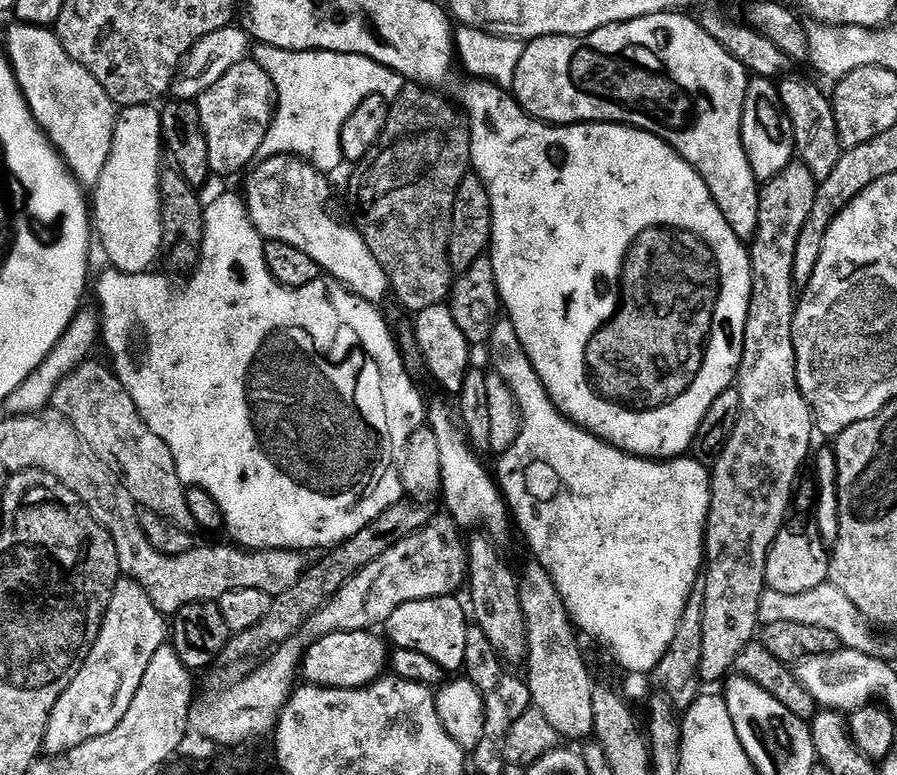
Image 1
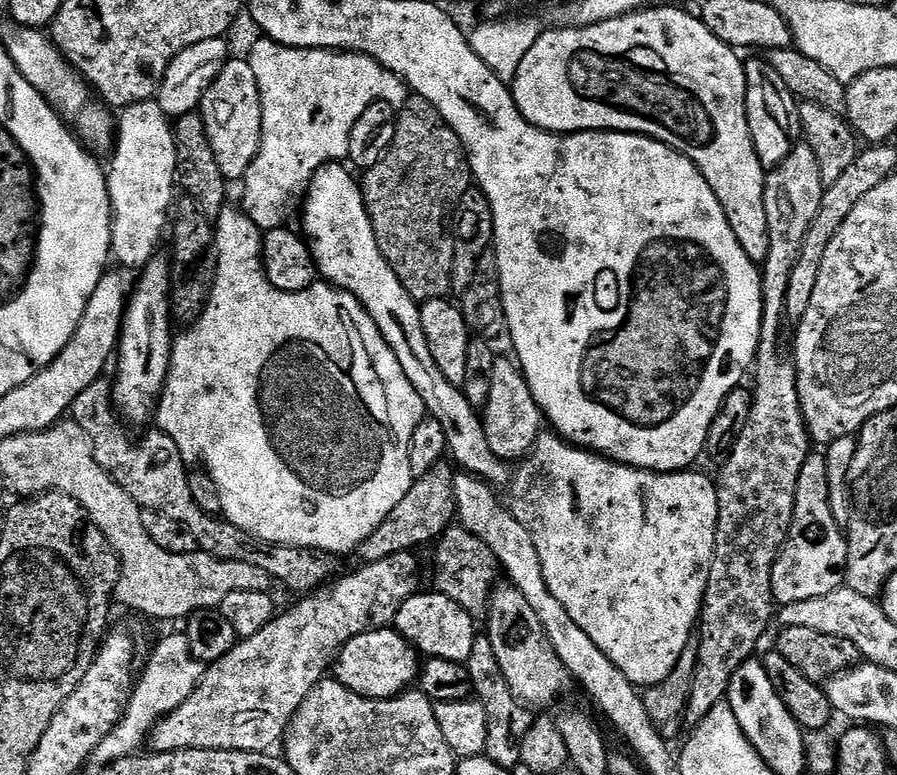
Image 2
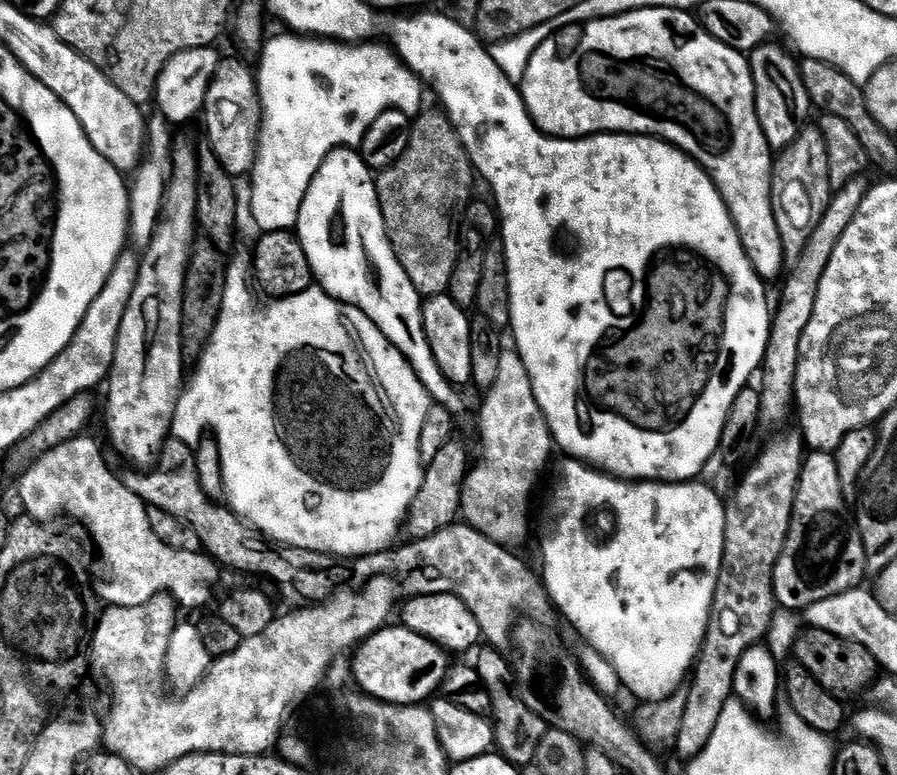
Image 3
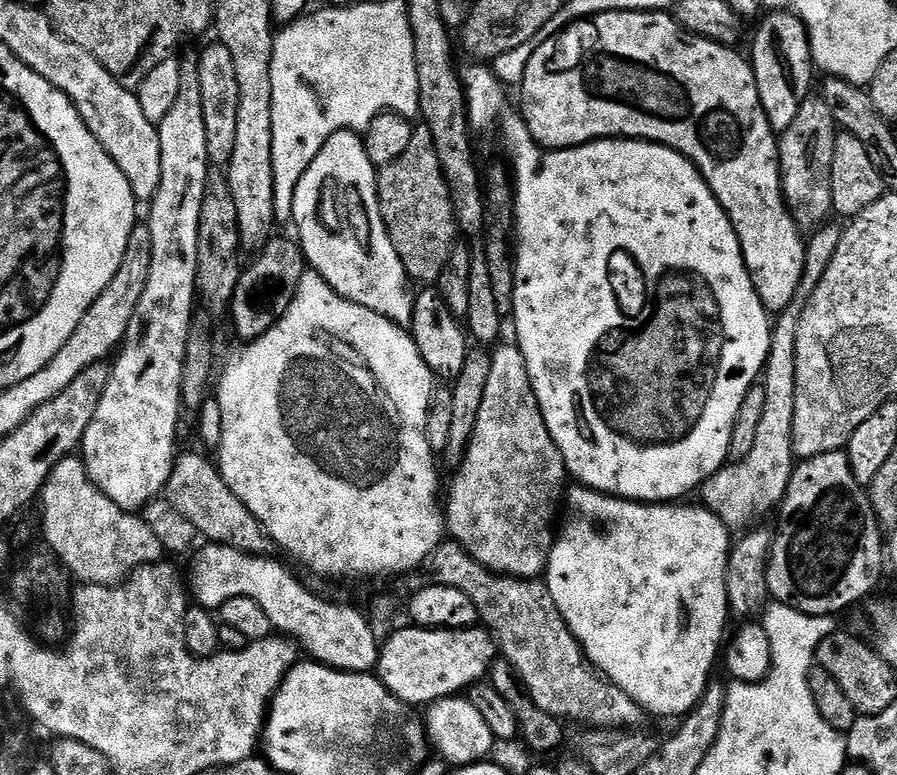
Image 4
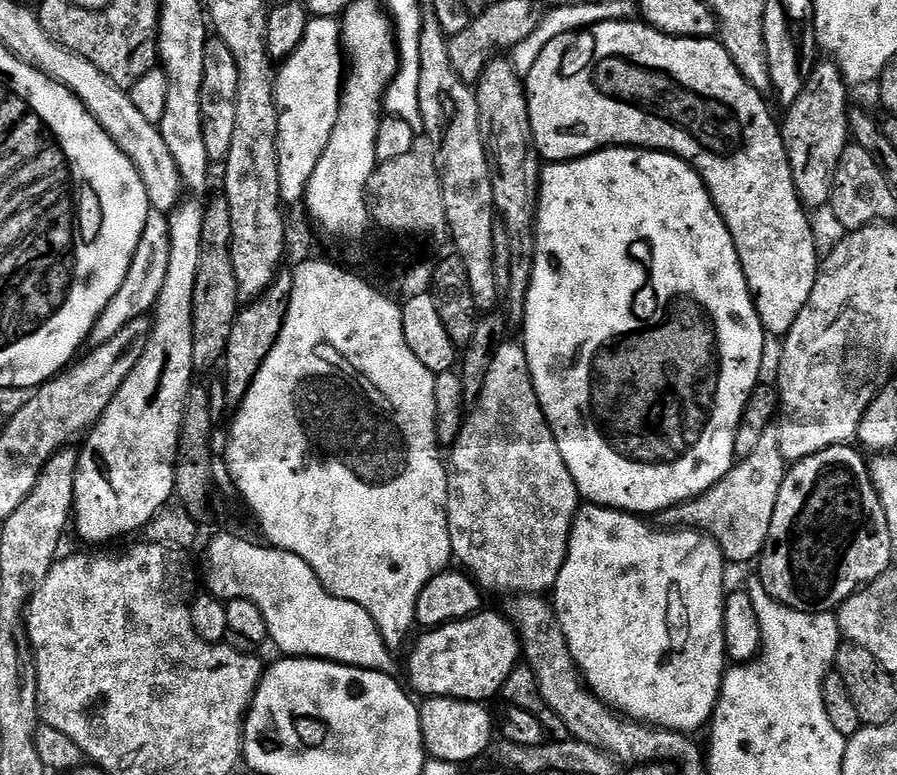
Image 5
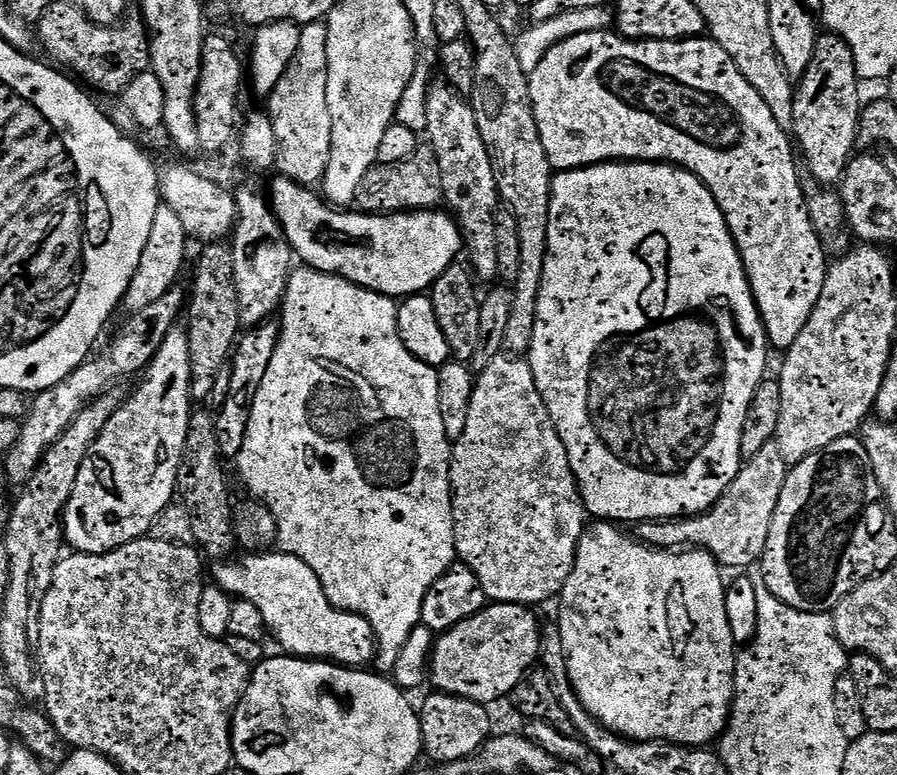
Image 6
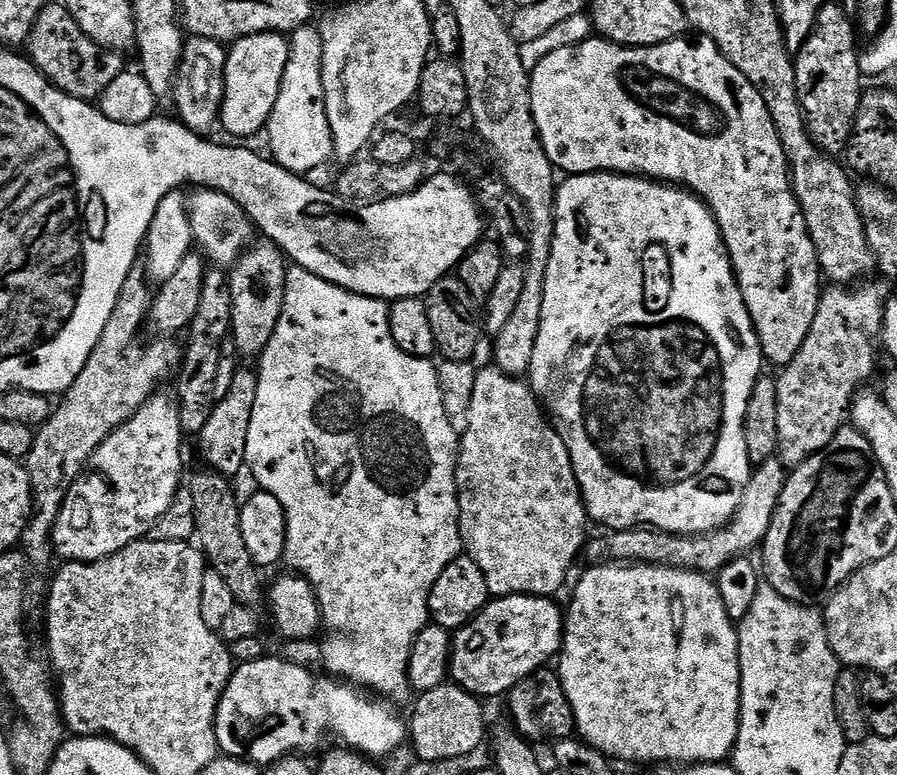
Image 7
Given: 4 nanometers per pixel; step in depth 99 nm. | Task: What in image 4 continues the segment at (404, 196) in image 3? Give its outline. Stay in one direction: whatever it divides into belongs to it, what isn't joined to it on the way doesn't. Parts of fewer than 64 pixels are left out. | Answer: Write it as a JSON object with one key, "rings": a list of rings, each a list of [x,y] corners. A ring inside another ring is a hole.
{"rings":[[[413,131],[412,145],[406,154],[379,169],[378,191],[380,219],[390,234],[394,250],[398,250],[398,258],[402,258],[409,281],[420,286],[435,285],[444,269],[444,260],[448,260],[448,248],[452,248],[452,215],[456,209],[428,131]]]}

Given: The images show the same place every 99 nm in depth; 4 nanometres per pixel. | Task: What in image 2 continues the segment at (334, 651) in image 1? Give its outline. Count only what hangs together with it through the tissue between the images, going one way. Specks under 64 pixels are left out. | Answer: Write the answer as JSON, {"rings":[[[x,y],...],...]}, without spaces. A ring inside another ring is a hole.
{"rings":[[[391,627],[374,628],[363,632],[341,648],[334,664],[334,676],[352,692],[375,700],[389,700],[407,692],[417,683],[422,671],[422,656],[408,640]]]}

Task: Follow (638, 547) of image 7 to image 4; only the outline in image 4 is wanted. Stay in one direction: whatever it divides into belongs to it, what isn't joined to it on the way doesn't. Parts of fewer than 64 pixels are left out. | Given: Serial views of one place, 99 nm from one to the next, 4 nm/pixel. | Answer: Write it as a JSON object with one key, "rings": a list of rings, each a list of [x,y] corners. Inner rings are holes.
{"rings":[[[832,224],[829,228],[820,226],[807,241],[804,250],[804,273],[796,291],[796,297],[790,306],[775,317],[772,324],[772,345],[768,351],[768,361],[764,364],[762,383],[766,392],[766,404],[759,419],[757,438],[750,454],[741,460],[733,459],[719,468],[707,482],[700,485],[698,496],[701,496],[703,507],[713,512],[729,530],[747,529],[755,525],[759,516],[775,509],[781,503],[788,489],[794,467],[792,451],[792,435],[794,434],[794,402],[796,401],[796,335],[798,322],[804,305],[814,294],[818,282],[822,282],[822,274],[830,266],[834,254],[838,250],[838,242],[842,235],[841,225]]]}

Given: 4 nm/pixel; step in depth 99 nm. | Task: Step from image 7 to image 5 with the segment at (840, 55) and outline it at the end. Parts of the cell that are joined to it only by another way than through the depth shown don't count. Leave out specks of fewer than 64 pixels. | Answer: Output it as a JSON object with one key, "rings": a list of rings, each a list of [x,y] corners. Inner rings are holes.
{"rings":[[[834,62],[827,63],[817,63],[807,73],[804,85],[802,86],[802,94],[798,94],[798,98],[794,103],[787,105],[785,112],[788,113],[785,114],[784,120],[782,116],[782,127],[780,129],[784,145],[786,146],[786,154],[790,162],[790,170],[794,178],[796,193],[798,194],[800,203],[808,210],[813,210],[812,208],[827,209],[829,207],[832,199],[832,186],[836,168],[839,165],[839,160],[842,158],[843,151],[846,150],[850,143],[850,133],[848,131],[850,88],[843,74],[840,73],[840,68]]]}

